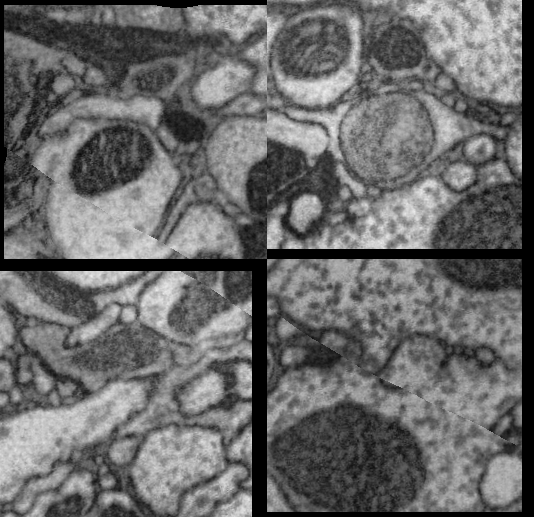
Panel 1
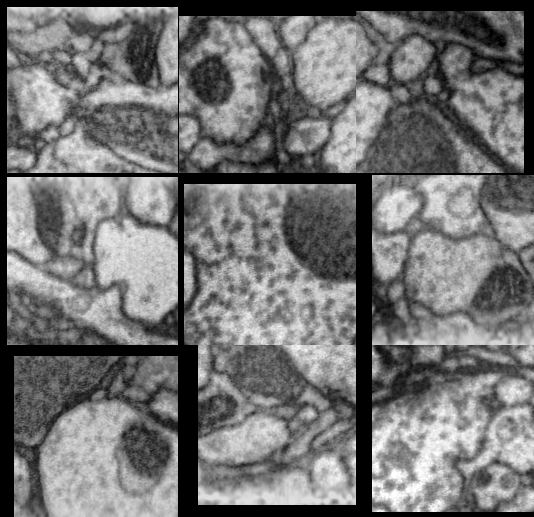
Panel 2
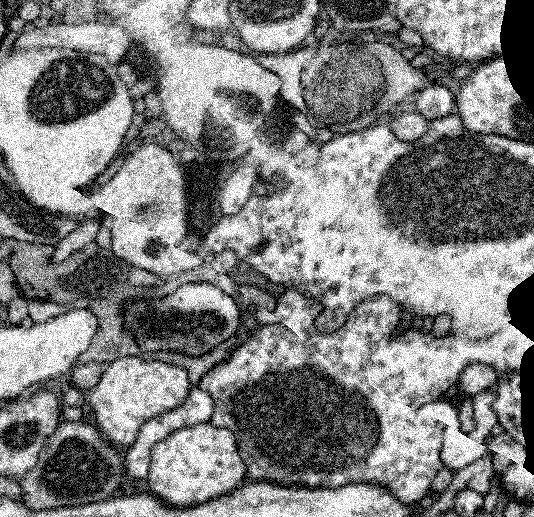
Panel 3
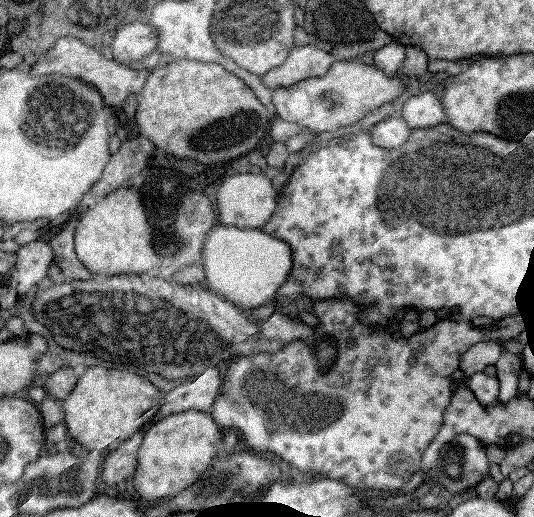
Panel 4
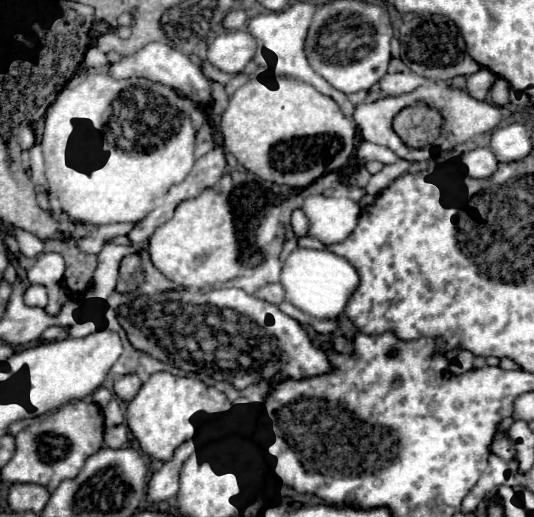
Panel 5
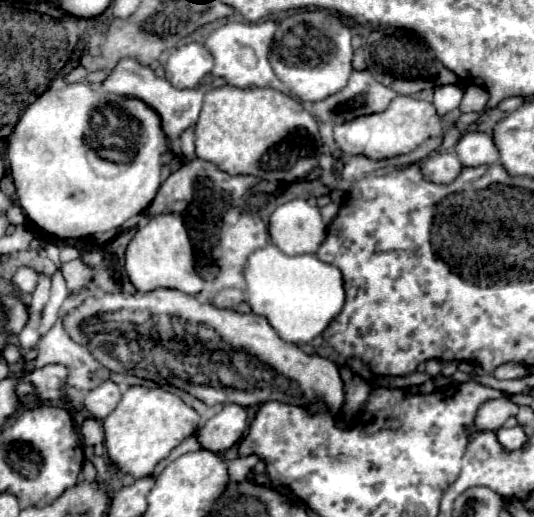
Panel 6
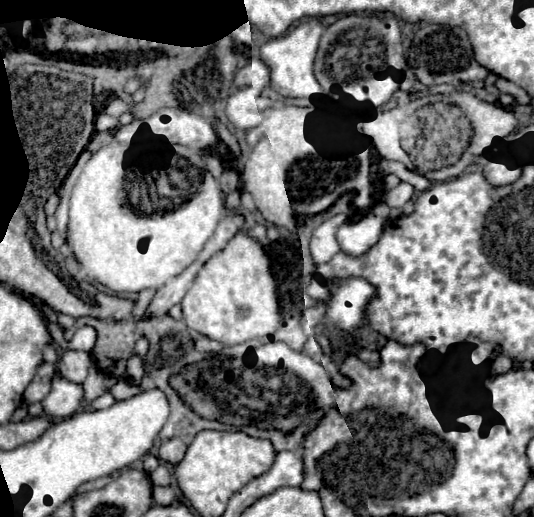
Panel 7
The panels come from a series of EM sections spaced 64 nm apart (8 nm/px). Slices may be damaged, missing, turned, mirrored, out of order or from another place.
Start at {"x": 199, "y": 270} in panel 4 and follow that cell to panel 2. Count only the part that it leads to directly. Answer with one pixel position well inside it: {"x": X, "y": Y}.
{"x": 67, "y": 268}

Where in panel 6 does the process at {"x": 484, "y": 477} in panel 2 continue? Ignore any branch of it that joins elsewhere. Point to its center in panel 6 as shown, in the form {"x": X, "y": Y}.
{"x": 478, "y": 509}

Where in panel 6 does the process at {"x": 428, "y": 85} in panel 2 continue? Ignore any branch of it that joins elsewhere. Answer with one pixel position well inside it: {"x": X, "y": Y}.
{"x": 239, "y": 469}

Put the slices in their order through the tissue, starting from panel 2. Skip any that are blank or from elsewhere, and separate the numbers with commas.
2, 6, 4, 5, 7, 3, 1

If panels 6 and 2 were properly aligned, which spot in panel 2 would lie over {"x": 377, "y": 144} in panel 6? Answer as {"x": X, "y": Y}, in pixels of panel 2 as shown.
{"x": 234, "y": 454}

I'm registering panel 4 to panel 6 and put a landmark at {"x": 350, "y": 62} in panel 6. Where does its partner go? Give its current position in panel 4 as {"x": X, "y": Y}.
{"x": 289, "y": 33}

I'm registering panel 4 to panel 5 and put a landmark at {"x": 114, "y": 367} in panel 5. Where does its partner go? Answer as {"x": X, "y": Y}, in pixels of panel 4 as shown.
{"x": 47, "y": 363}

